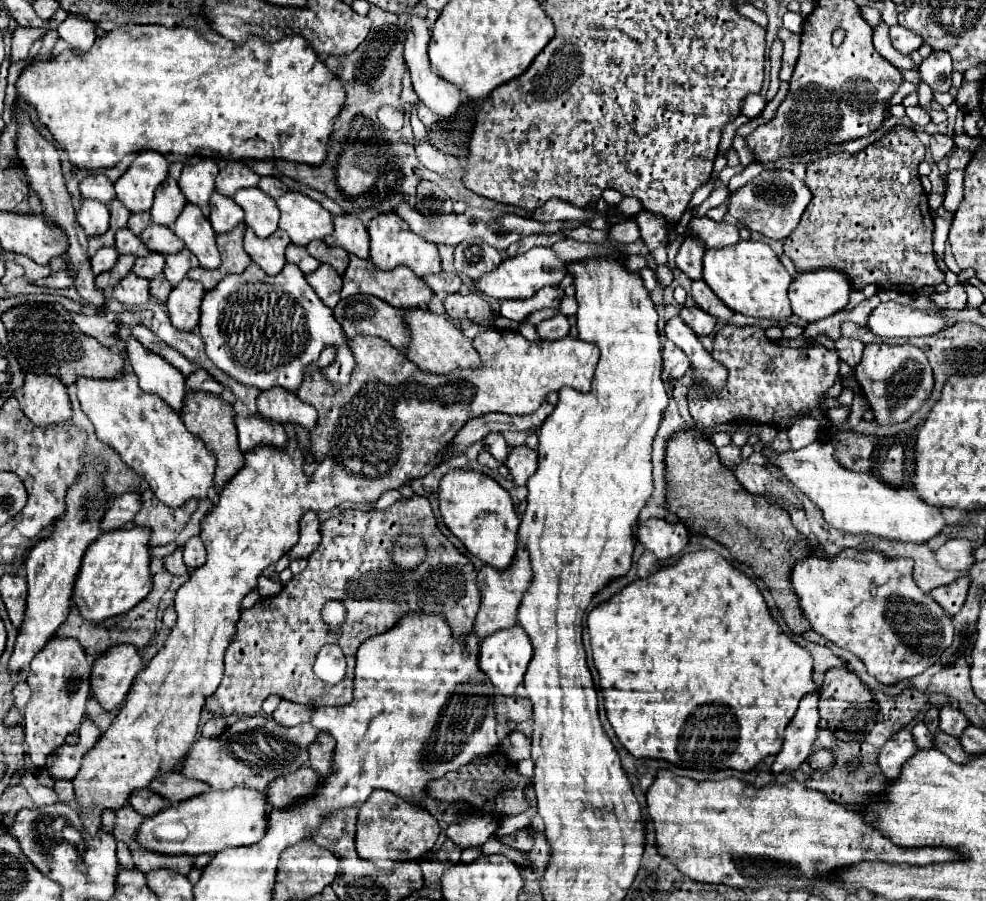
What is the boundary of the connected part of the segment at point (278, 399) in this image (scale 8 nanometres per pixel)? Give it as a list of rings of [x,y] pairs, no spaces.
[[[268,389],[268,393],[260,393],[258,395],[258,413],[264,419],[270,421],[280,421],[280,423],[292,423],[292,425],[302,425],[306,431],[312,429],[312,425],[316,425],[316,409],[304,401],[300,401],[296,397],[296,393],[284,393],[284,389]]]

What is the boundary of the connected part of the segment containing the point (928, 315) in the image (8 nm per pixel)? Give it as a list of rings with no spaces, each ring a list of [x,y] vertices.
[[[880,303],[868,319],[868,329],[882,339],[926,337],[952,325],[954,323],[946,323],[942,319],[938,307],[934,307],[934,311],[922,311],[900,303]]]

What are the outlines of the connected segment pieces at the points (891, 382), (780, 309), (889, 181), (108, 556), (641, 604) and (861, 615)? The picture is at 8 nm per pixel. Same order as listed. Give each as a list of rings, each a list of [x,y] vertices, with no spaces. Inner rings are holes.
[[[882,341],[868,343],[864,347],[864,357],[854,369],[854,375],[868,399],[870,411],[878,425],[902,423],[922,409],[922,403],[930,397],[934,387],[934,377],[930,363],[914,345],[888,345]]]
[[[740,241],[738,245],[708,249],[704,255],[704,281],[736,313],[770,321],[784,321],[792,315],[788,301],[792,277],[778,255],[762,241]]]
[[[896,125],[892,131],[888,131],[882,139],[878,139],[876,143],[868,145],[866,149],[858,151],[858,153],[848,153],[848,151],[840,151],[834,155],[828,155],[824,159],[812,161],[806,165],[806,179],[804,183],[808,185],[808,189],[812,191],[812,201],[808,203],[808,209],[802,215],[800,225],[796,227],[794,233],[790,233],[788,239],[784,239],[784,253],[794,261],[798,271],[818,271],[818,269],[836,269],[842,271],[844,275],[848,275],[848,279],[852,281],[854,289],[864,289],[866,285],[874,283],[880,289],[894,289],[900,293],[914,293],[922,287],[932,287],[944,281],[944,273],[936,267],[936,259],[934,259],[934,251],[932,251],[932,231],[934,231],[934,223],[932,223],[932,213],[928,207],[928,195],[920,183],[918,177],[918,165],[924,161],[924,143],[916,137],[914,129],[910,127],[902,127]]]
[[[132,527],[102,533],[86,549],[72,597],[84,619],[104,621],[108,617],[122,615],[130,611],[134,605],[138,605],[152,591],[148,541],[150,541],[148,527]]]
[[[694,551],[684,553],[674,565],[662,567],[646,579],[636,579],[610,601],[598,605],[588,615],[588,633],[592,641],[592,659],[600,675],[600,687],[604,693],[604,709],[606,717],[624,745],[624,749],[634,757],[648,757],[648,759],[664,759],[676,767],[696,769],[696,771],[720,771],[720,769],[736,769],[736,771],[752,771],[756,763],[760,763],[768,755],[776,755],[782,749],[784,729],[792,721],[798,703],[804,695],[814,693],[812,681],[812,657],[806,649],[796,645],[776,623],[770,615],[766,601],[756,587],[756,583],[746,577],[742,571],[734,569],[722,555],[716,551]]]
[[[846,549],[844,553],[840,553],[840,557],[808,557],[796,563],[792,571],[792,585],[800,599],[800,609],[810,619],[812,629],[834,645],[846,647],[850,653],[854,653],[866,665],[868,673],[884,685],[894,685],[898,681],[912,679],[930,665],[934,665],[940,655],[952,645],[954,627],[952,617],[914,583],[914,561],[906,557],[892,559],[876,551],[862,553],[854,549]]]

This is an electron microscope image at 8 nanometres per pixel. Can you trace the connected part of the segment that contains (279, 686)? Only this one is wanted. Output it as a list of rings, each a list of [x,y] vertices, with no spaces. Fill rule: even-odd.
[[[420,495],[402,497],[400,501],[396,501],[392,507],[384,511],[346,509],[340,515],[322,523],[322,543],[308,557],[308,565],[302,573],[294,575],[276,597],[266,597],[252,609],[242,611],[236,637],[226,649],[226,659],[224,659],[226,669],[224,669],[222,683],[206,699],[206,709],[222,717],[258,715],[264,699],[270,695],[278,695],[282,699],[288,699],[292,703],[300,703],[312,709],[348,705],[352,701],[356,651],[368,637],[392,629],[396,621],[402,617],[402,613],[422,611],[422,609],[426,613],[444,613],[450,627],[456,631],[456,635],[464,635],[464,633],[468,635],[468,631],[472,631],[478,607],[480,607],[480,591],[476,587],[476,569],[472,561],[460,555],[454,549],[454,545],[448,541],[448,537],[440,533],[426,497],[420,497]],[[404,531],[418,533],[420,537],[424,537],[428,547],[426,561],[414,573],[404,573],[396,569],[390,559],[392,539]],[[330,599],[338,599],[346,607],[346,621],[338,627],[328,627],[322,621],[322,607]],[[328,643],[338,645],[346,655],[346,675],[342,683],[338,685],[320,683],[312,673],[312,665],[318,651],[322,649],[322,645],[328,645]]]

